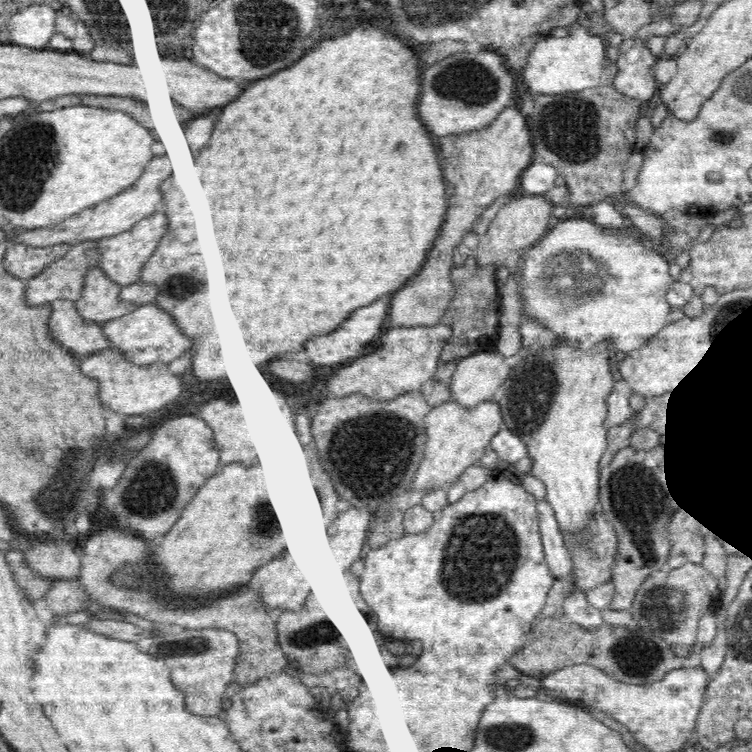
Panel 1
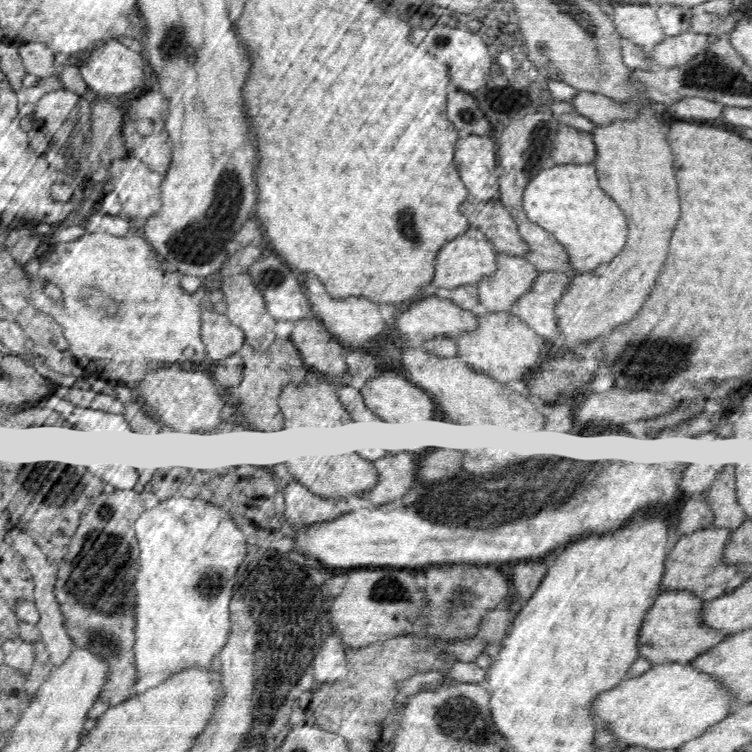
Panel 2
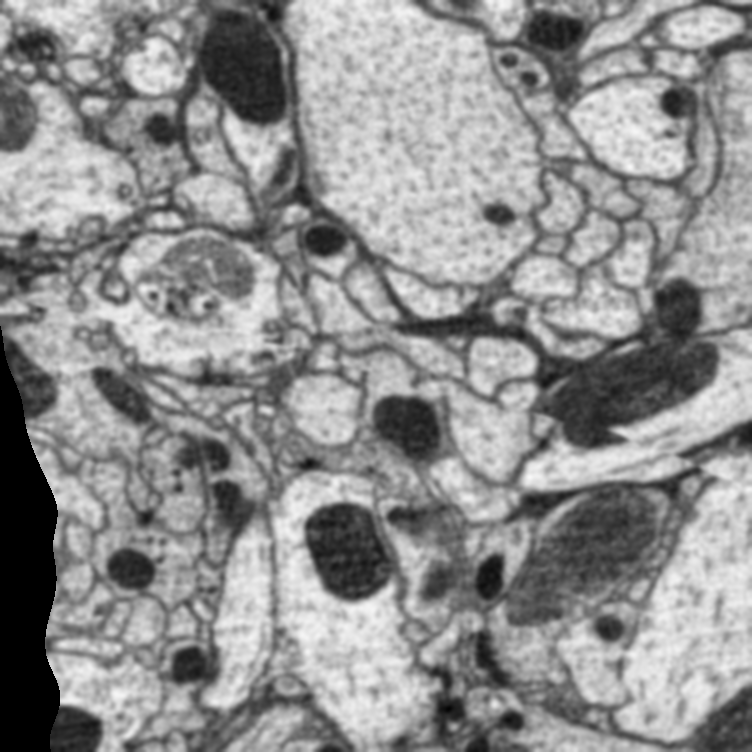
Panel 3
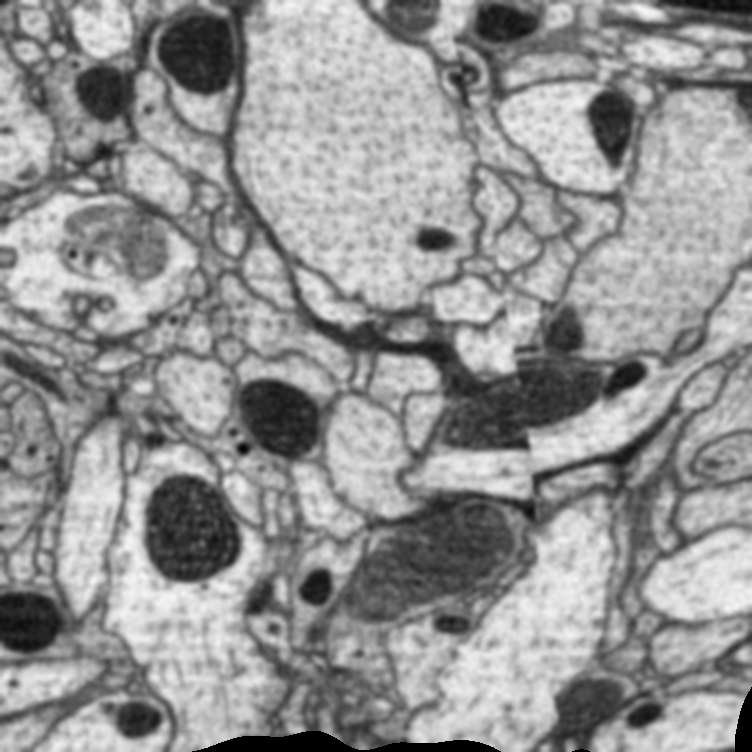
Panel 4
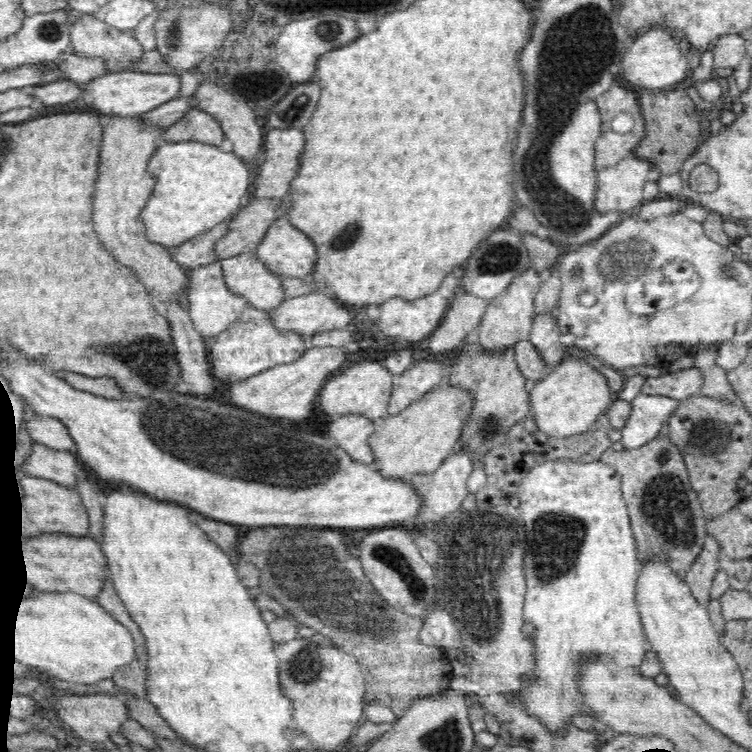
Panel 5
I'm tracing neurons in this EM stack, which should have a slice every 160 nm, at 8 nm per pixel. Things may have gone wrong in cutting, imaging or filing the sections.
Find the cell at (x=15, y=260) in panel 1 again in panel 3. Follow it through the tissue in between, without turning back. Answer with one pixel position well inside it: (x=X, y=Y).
(x=667, y=209)

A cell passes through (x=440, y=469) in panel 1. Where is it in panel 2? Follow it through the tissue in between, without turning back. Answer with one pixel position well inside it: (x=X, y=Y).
(x=188, y=401)

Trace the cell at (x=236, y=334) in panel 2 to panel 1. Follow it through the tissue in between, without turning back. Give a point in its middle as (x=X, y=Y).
(x=479, y=376)

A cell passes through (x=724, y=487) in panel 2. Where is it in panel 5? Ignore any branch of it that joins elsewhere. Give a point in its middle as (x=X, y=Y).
(x=60, y=467)

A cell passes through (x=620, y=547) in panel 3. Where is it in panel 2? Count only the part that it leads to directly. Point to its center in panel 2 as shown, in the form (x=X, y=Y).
(x=355, y=706)

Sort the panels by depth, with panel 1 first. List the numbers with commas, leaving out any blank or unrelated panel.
1, 4, 3, 5, 2

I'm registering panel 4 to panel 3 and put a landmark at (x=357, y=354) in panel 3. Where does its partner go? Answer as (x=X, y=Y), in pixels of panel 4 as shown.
(x=257, y=342)

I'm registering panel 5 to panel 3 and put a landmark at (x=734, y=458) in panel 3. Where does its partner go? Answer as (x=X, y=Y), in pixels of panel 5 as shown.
(x=133, y=526)

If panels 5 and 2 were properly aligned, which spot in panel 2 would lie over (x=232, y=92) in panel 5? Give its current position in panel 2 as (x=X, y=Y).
(x=535, y=106)

